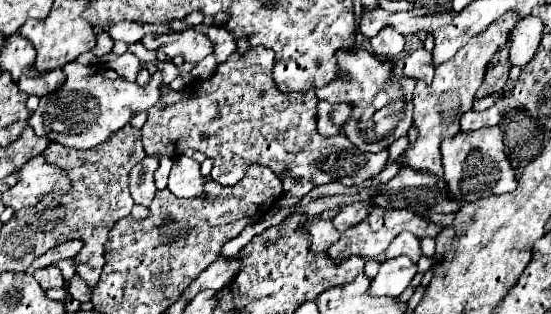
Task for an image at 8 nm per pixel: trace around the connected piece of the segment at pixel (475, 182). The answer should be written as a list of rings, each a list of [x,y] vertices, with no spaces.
[[[483,127],[475,133],[459,133],[453,139],[445,139],[441,145],[441,153],[447,179],[447,193],[451,193],[451,197],[455,199],[469,203],[475,199],[501,195],[517,189],[517,175],[507,159],[503,133],[499,127]]]

